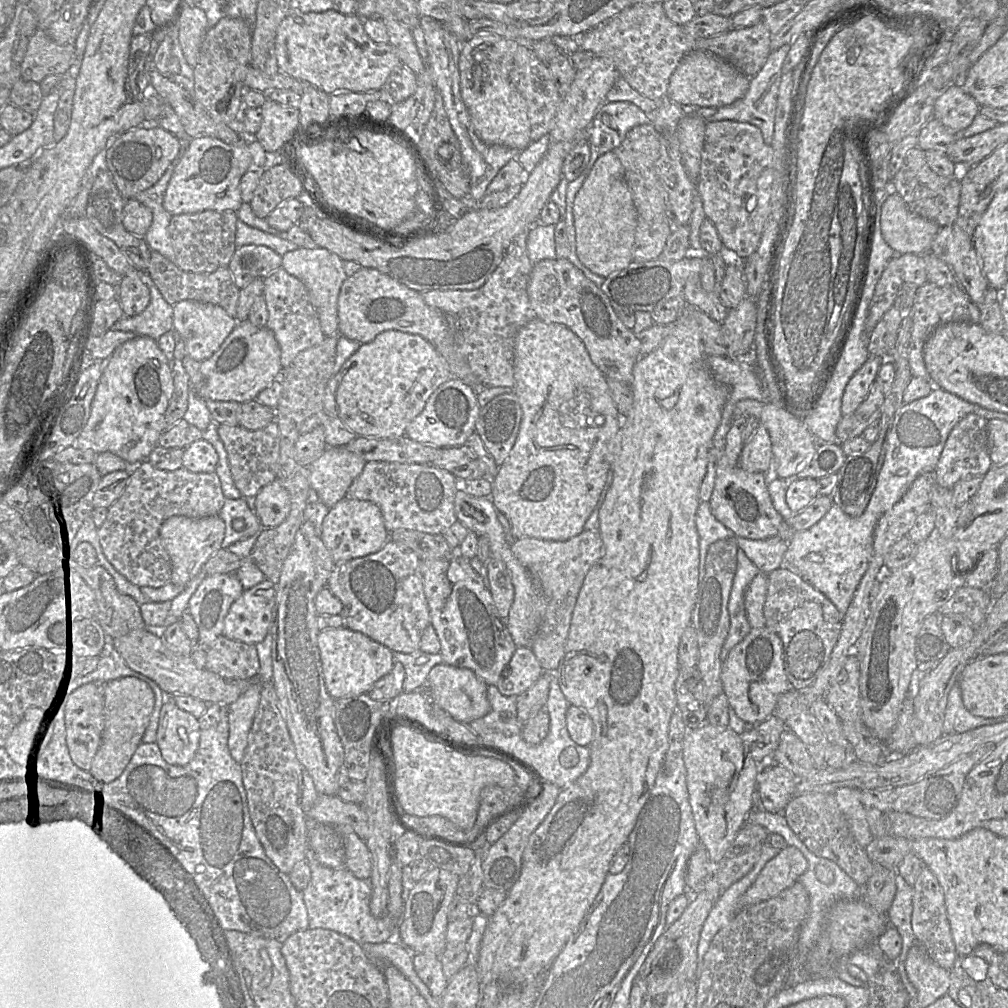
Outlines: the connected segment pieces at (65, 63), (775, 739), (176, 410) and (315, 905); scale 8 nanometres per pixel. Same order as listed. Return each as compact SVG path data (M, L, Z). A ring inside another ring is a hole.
M37 29L21 64L21 79L40 83L47 76L62 76L68 72L74 55L74 43L58 45L45 30Z
M773 714L765 721L756 724L751 731L744 731L740 738L749 755L760 764L772 756L785 729L784 722Z
M174 359L172 361L172 375L174 392L166 409L164 431L170 429L184 418L188 407L190 377L185 370L182 360Z
M309 846L304 860L311 870L311 880L302 891L310 929L329 929L351 938L360 945L397 940L399 921L389 915L376 918L370 911L370 879L358 879L348 869L332 869L322 865Z

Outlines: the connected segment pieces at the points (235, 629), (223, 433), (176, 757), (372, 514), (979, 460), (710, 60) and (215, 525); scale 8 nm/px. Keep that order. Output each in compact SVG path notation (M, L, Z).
M269 580L253 586L231 604L222 635L246 644L260 643L269 632L276 598L276 585Z
M276 421L259 430L247 430L240 425L221 424L218 434L228 454L231 475L235 486L244 498L255 497L266 485L276 479L279 451L279 427Z
M167 696L160 710L156 743L163 759L176 766L184 766L194 757L200 739L197 718L180 709Z
M345 497L329 509L322 524L321 539L336 564L379 551L389 540L380 508L373 502Z
M970 413L963 417L952 429L945 443L934 471L935 483L941 487L952 489L965 478L983 477L993 466L988 451L988 420Z
M693 50L681 59L670 79L666 96L683 108L720 108L742 98L750 78L726 60L707 50Z
M219 515L204 518L172 516L160 527L160 538L172 563L171 582L185 586L201 571L204 564L221 548L225 536L225 522Z

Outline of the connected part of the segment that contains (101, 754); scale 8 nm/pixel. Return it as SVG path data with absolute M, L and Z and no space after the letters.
M135 677L109 681L103 685L103 692L104 729L89 772L97 780L110 783L121 775L141 743L153 712L155 698L149 685Z

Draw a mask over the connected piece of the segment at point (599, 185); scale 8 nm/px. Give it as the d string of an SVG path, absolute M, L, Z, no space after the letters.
M613 151L598 158L578 191L574 200L573 218L576 254L590 271L607 278L634 261L637 211L624 178L622 164Z

